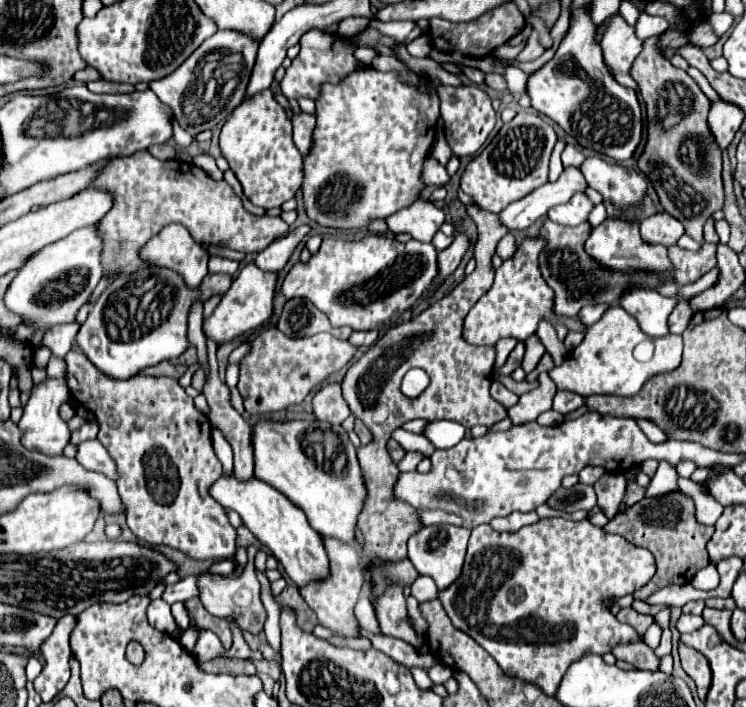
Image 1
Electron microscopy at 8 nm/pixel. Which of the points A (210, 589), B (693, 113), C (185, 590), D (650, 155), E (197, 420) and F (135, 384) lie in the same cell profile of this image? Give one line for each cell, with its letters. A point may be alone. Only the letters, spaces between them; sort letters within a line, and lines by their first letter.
A
B D
C
E F

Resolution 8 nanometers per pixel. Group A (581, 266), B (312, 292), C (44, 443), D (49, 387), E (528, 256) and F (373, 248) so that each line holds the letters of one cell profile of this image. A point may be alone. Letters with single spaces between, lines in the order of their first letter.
A
B F
C D
E

